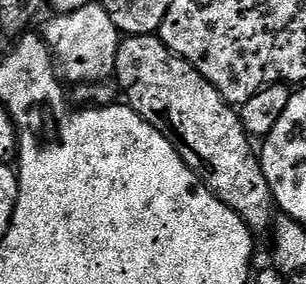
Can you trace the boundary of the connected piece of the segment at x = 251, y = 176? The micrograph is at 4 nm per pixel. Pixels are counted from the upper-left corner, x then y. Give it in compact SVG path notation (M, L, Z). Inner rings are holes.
M160 35L127 36L115 48L115 80L124 103L134 108L148 124L155 126L155 130L167 138L167 142L171 142L171 146L175 146L185 165L200 178L206 188L216 192L228 208L243 218L250 232L268 233L272 229L275 223L273 195L261 169L261 157L255 151L254 141L245 133L241 113L221 97L219 90L215 90L215 86L211 86L211 82L207 82L207 78L203 78L195 66L175 55L161 41Z

